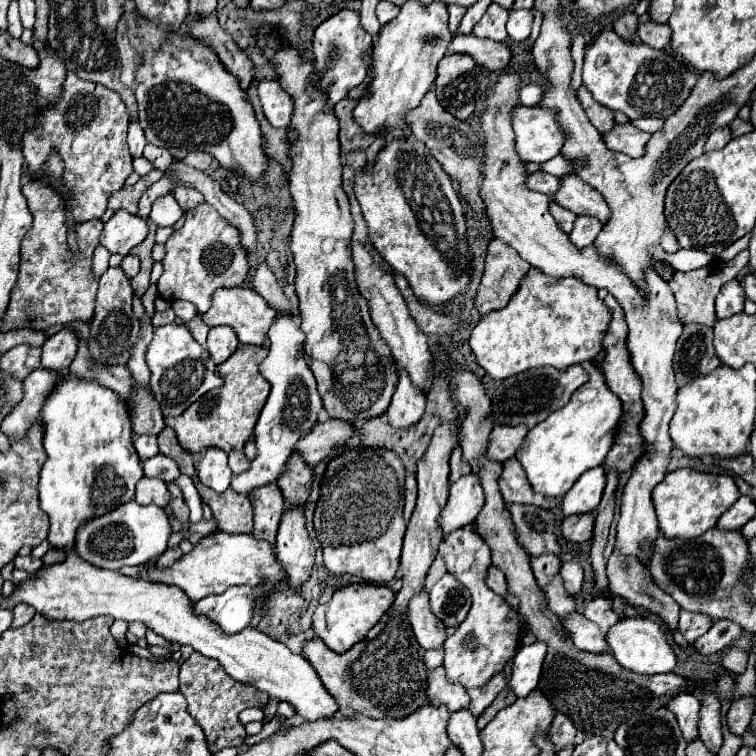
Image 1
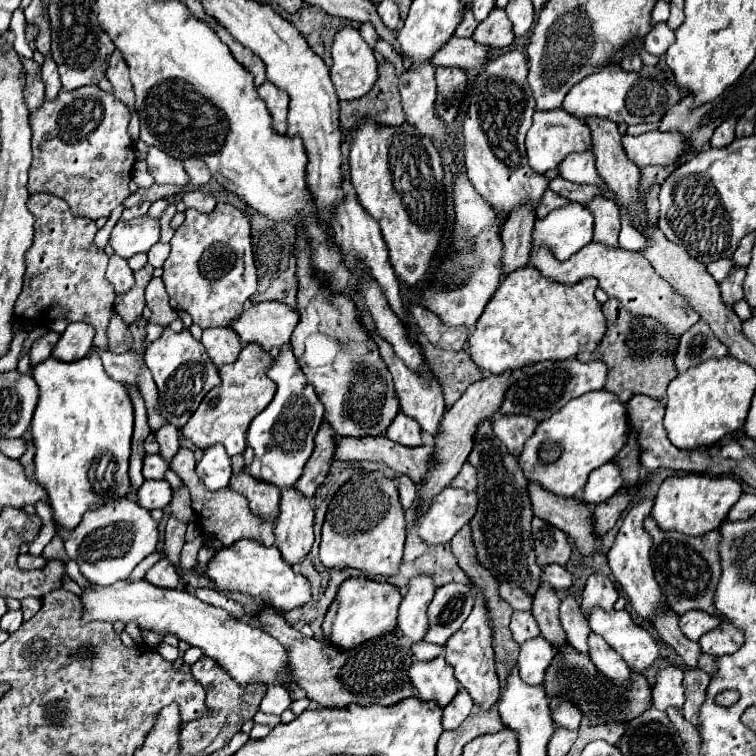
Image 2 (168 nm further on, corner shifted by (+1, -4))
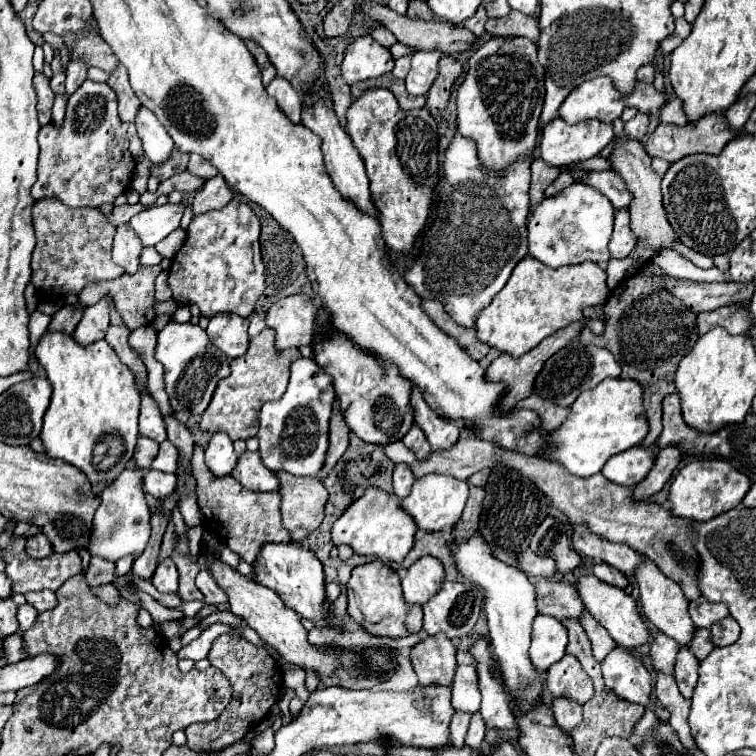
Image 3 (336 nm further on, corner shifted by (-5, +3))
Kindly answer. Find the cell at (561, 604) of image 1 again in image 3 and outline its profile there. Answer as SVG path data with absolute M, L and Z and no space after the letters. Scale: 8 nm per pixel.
M584 613L584 617L582 617L580 623L582 623L584 631L588 633L588 639L592 641L594 657L596 657L598 661L604 661L604 657L606 657L612 649L616 649L614 639L608 635L608 631L606 631L590 613Z

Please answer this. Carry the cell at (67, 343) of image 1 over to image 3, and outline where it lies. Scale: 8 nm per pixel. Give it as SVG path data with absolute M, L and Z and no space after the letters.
M100 299L96 305L84 309L84 317L74 331L74 339L80 345L90 345L104 339L110 325L110 299Z

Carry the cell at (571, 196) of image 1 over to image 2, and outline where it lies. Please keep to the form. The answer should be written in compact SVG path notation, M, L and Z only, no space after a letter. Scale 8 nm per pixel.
M594 196L594 200L590 200L590 204L584 206L588 206L594 216L594 240L606 246L618 246L620 232L618 206L612 200L606 200L604 196Z

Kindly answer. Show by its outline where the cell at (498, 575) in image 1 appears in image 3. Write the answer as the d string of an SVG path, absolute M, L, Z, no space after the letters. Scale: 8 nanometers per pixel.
M546 581L538 583L538 613L552 615L560 621L576 619L584 615L584 605L578 599L578 593L572 585L562 581Z

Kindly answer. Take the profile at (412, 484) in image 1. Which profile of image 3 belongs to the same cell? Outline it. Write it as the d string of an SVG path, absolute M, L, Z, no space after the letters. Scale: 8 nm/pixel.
M396 463L394 465L394 495L398 499L404 499L410 493L410 487L414 483L414 473L412 469L408 469L408 465L404 463Z

